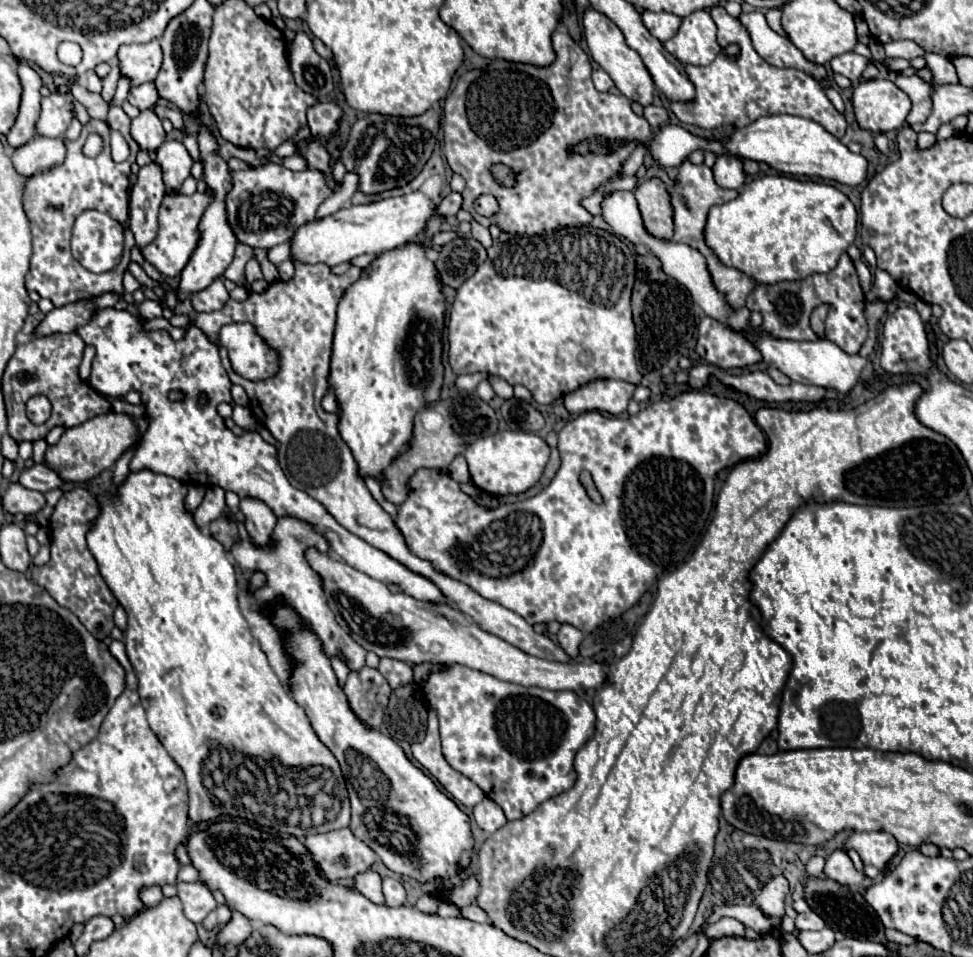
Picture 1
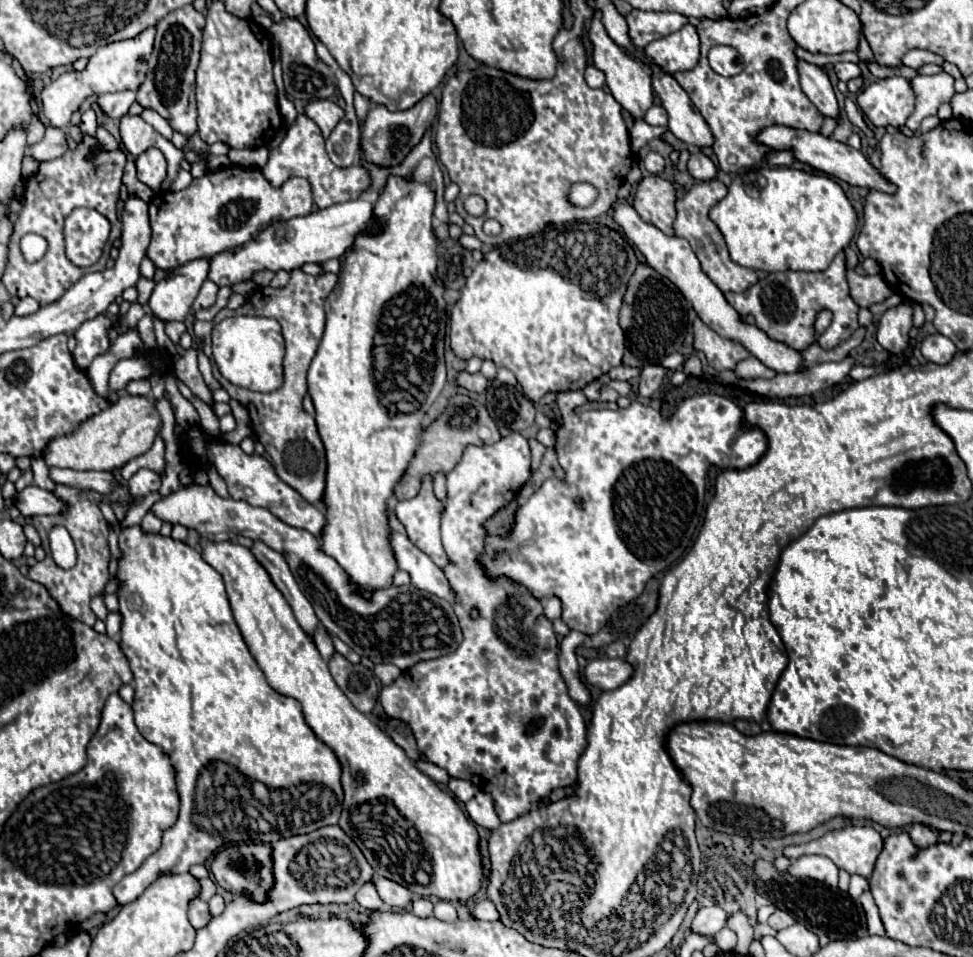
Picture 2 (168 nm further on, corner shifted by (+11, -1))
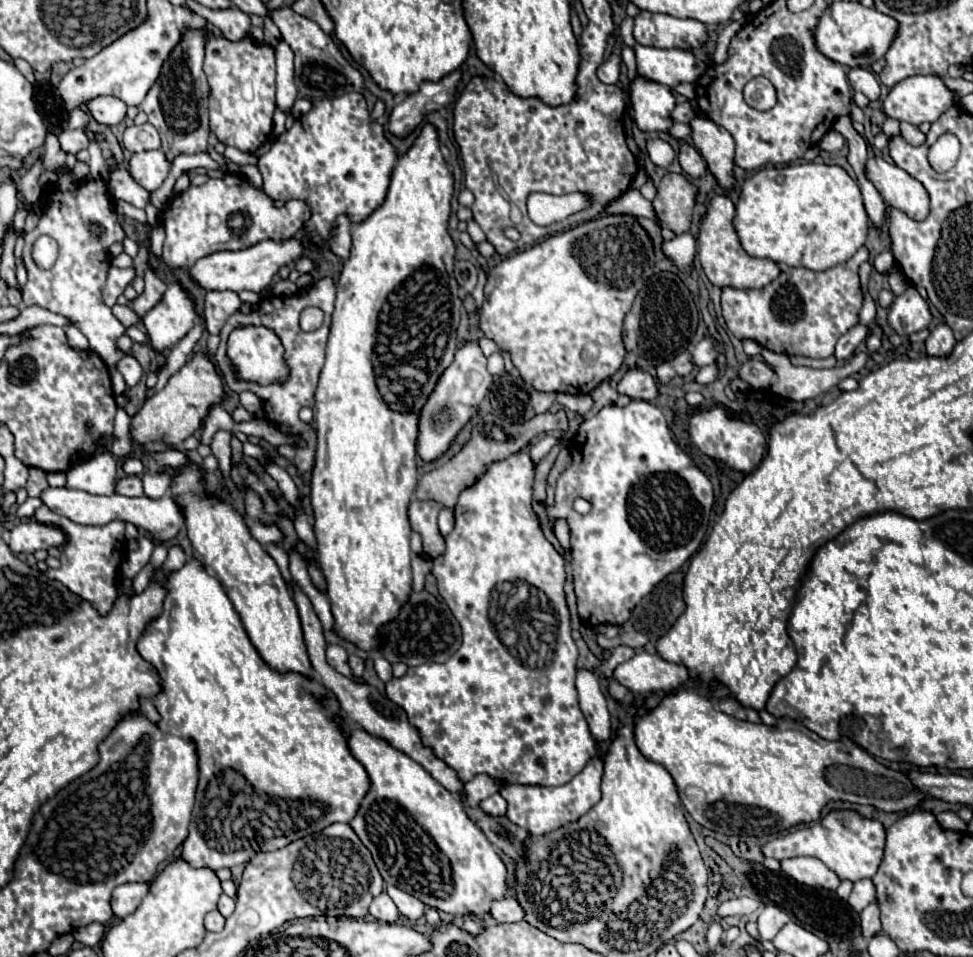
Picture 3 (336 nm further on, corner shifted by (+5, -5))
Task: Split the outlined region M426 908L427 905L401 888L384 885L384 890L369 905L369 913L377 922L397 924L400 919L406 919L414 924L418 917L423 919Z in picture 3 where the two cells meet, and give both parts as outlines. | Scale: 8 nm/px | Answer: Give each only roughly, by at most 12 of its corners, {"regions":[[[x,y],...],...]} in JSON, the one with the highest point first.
{"regions":[[[394,885],[384,890],[402,919],[423,919],[427,905]],[[382,890],[369,905],[377,922],[402,919],[394,901]]]}

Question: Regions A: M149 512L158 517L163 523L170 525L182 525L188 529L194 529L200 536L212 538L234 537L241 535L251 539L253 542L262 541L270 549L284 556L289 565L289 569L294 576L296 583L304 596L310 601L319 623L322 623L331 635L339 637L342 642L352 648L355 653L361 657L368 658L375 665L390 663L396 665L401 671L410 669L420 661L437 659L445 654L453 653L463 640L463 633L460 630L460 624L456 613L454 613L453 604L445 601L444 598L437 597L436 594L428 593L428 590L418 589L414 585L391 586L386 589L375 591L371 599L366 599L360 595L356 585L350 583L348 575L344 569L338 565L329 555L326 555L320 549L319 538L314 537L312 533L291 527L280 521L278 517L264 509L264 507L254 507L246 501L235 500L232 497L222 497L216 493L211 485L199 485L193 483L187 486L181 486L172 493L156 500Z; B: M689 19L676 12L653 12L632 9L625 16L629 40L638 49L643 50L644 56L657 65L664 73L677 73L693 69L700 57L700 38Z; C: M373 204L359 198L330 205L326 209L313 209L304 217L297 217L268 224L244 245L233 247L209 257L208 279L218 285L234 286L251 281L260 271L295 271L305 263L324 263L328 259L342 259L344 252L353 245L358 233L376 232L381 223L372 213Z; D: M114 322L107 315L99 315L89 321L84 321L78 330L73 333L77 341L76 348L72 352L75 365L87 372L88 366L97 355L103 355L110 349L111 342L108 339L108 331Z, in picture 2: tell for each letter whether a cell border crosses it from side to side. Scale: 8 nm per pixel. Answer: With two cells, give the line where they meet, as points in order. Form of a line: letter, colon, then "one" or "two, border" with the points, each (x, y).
A: one
B: two, border (688, 23), (660, 38), (651, 40), (643, 49)
C: one
D: one

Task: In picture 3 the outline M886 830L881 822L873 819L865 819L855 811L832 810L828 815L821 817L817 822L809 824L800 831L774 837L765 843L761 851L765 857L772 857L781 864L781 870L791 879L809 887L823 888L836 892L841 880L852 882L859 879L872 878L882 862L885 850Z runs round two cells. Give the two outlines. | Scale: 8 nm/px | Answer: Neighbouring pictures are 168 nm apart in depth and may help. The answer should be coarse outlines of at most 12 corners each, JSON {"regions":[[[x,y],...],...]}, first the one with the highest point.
{"regions":[[[832,810],[763,845],[778,862],[816,857],[839,879],[872,878],[881,822]],[[816,857],[779,861],[791,879],[836,892],[841,879]]]}

